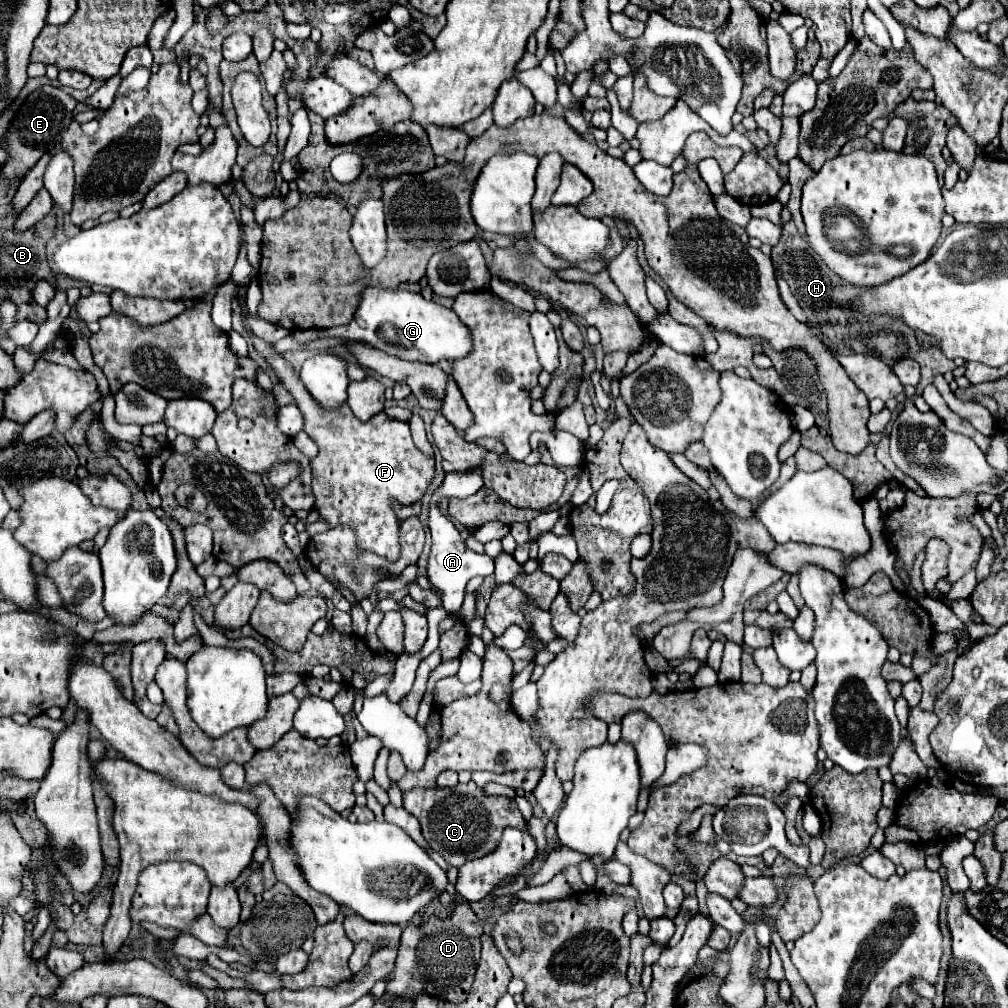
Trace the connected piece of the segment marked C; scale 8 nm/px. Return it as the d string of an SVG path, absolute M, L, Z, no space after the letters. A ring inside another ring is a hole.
M474 782L454 788L414 788L404 792L404 808L422 824L422 834L430 850L438 852L450 866L462 866L468 860L482 858L500 844L506 826L528 832L528 822L522 818L516 802L504 796L486 796Z

